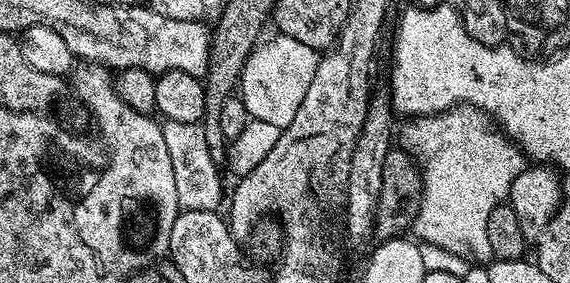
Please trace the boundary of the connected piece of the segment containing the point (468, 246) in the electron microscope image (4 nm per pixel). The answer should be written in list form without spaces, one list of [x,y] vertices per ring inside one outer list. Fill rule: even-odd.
[[[461,103],[444,113],[413,117],[403,123],[404,130],[398,133],[399,140],[404,140],[402,148],[420,166],[424,178],[415,236],[476,263],[489,260],[492,252],[486,223],[490,211],[509,200],[514,179],[526,168],[524,150],[474,105]]]

